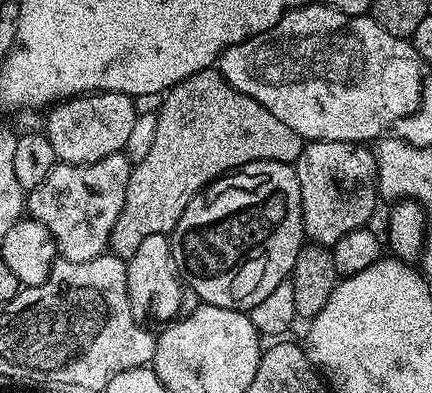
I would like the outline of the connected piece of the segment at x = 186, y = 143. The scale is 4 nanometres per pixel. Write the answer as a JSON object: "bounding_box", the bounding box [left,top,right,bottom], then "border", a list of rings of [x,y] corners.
{"bounding_box":[109,68,303,259],"border":[[[217,68],[202,69],[196,75],[184,79],[179,85],[167,89],[162,97],[162,106],[157,111],[156,135],[152,138],[152,147],[144,159],[140,159],[130,170],[128,191],[124,195],[124,207],[120,211],[120,219],[116,219],[116,227],[112,227],[109,252],[115,257],[129,259],[148,239],[148,235],[169,235],[180,223],[180,215],[184,215],[184,207],[192,203],[192,199],[217,177],[253,161],[279,161],[285,165],[294,165],[302,154],[303,137],[288,123],[276,119],[268,107],[256,103],[248,95],[236,91]]]}

